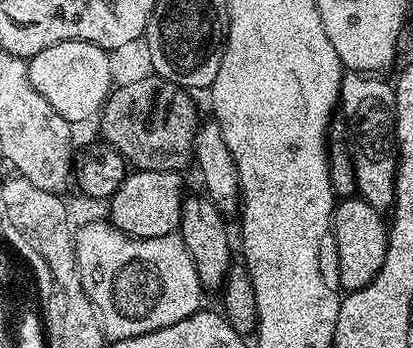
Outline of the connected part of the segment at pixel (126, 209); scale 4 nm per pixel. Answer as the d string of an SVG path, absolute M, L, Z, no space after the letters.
M132 170L109 200L110 222L118 231L124 231L135 239L165 237L178 232L185 194L183 178L178 171Z

